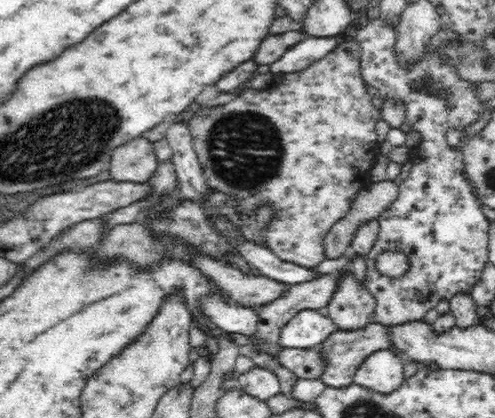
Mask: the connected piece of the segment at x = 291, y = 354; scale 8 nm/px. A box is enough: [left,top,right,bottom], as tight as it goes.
[278,347,327,379]

